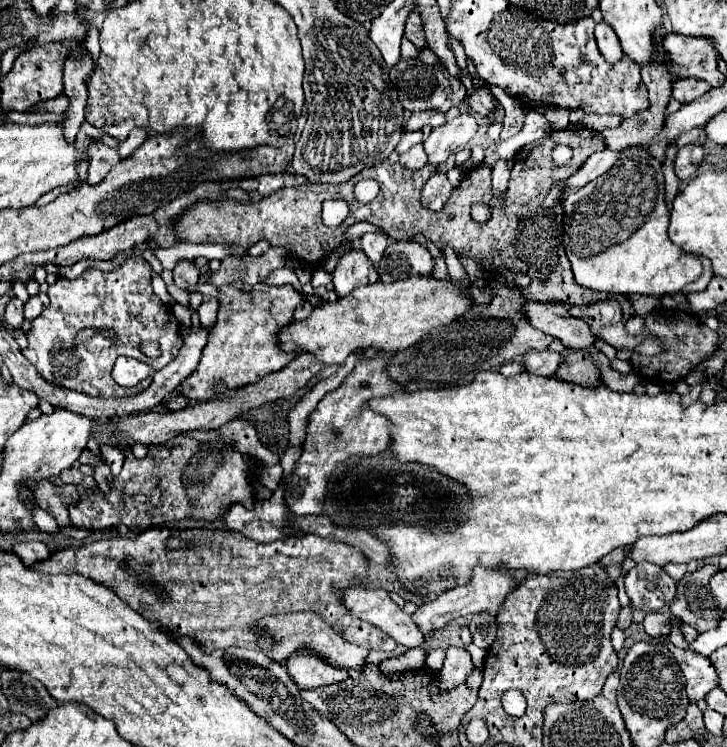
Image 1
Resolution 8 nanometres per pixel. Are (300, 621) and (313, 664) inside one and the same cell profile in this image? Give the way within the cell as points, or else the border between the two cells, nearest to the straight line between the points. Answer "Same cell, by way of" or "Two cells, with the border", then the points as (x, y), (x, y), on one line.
Two cells, with the border (286, 661), (298, 649), (308, 648), (310, 651), (321, 655), (327, 662), (348, 669)

